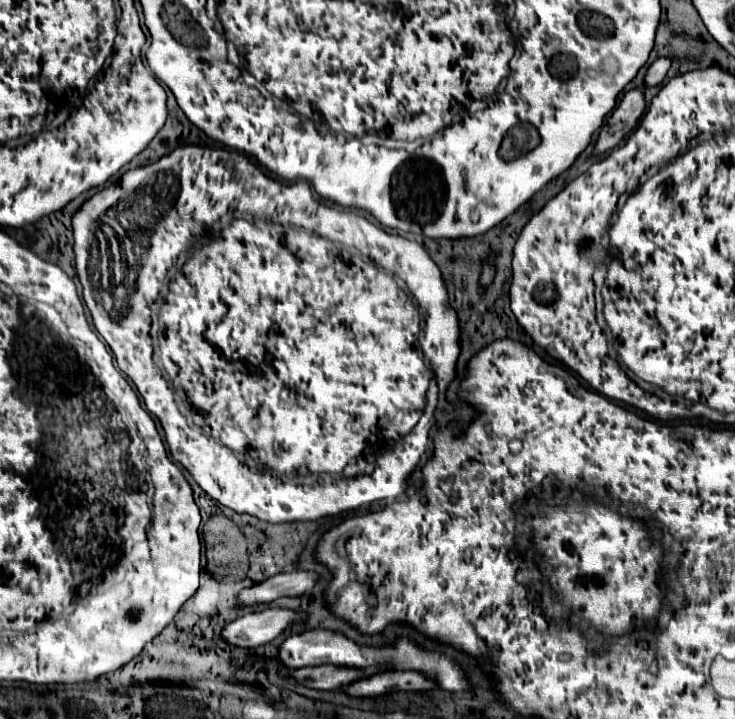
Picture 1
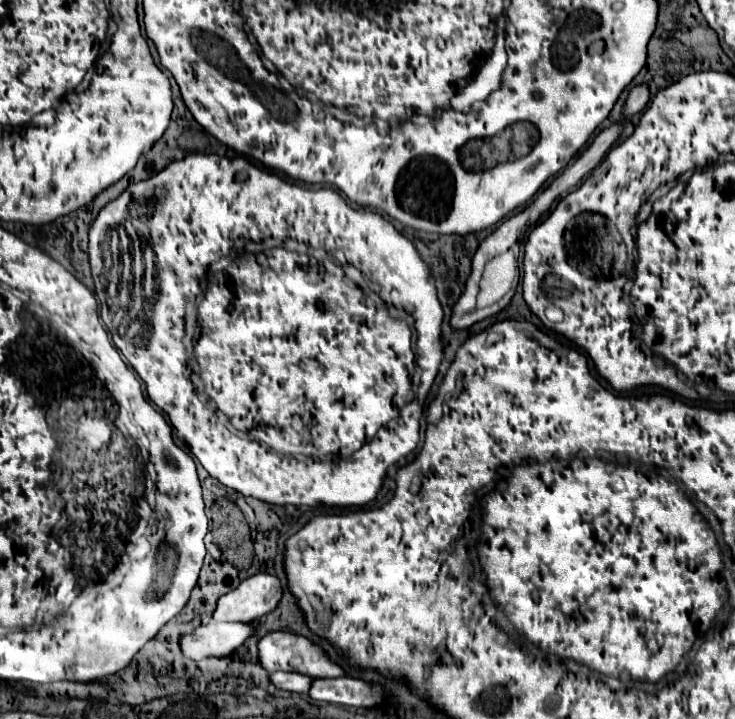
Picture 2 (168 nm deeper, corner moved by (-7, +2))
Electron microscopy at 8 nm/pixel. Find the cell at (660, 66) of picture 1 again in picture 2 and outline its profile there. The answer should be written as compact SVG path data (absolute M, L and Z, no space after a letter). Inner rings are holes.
M642 83L642 85L632 87L632 91L630 91L628 99L626 99L626 105L624 105L624 111L622 113L624 115L636 115L636 113L640 113L646 107L648 99L650 99L648 83Z

